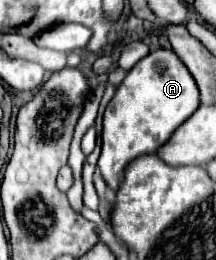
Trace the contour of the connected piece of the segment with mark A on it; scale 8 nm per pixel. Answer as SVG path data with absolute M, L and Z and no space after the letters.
M160 48L142 58L126 74L104 112L102 154L98 158L98 168L106 184L116 192L126 166L142 154L156 152L172 136L172 132L196 112L198 106L200 92L196 90L196 82L174 52Z

